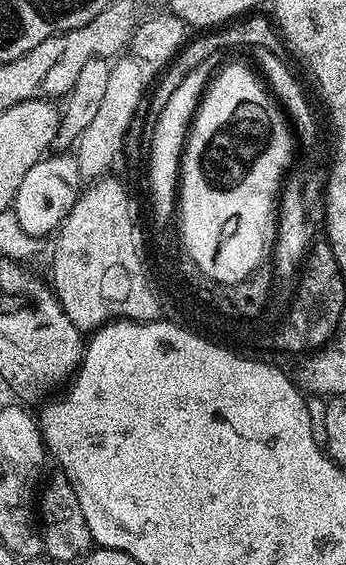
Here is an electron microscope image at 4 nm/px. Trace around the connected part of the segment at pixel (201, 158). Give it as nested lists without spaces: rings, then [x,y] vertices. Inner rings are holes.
[[[230,65],[226,70],[224,69],[209,82],[194,115],[193,124],[186,138],[185,150],[181,157],[180,184],[177,187],[176,206],[182,213],[184,233],[180,236],[181,244],[183,246],[186,244],[186,253],[199,265],[201,276],[205,277],[207,273],[214,273],[218,277],[217,284],[219,286],[229,285],[241,273],[246,273],[249,268],[258,273],[263,268],[262,260],[265,262],[271,256],[274,240],[278,233],[279,193],[283,187],[283,180],[296,157],[296,140],[291,126],[287,124],[288,117],[281,108],[276,107],[275,98],[268,92],[267,86],[261,80],[258,82],[256,78],[250,77],[249,71],[242,65]]]

